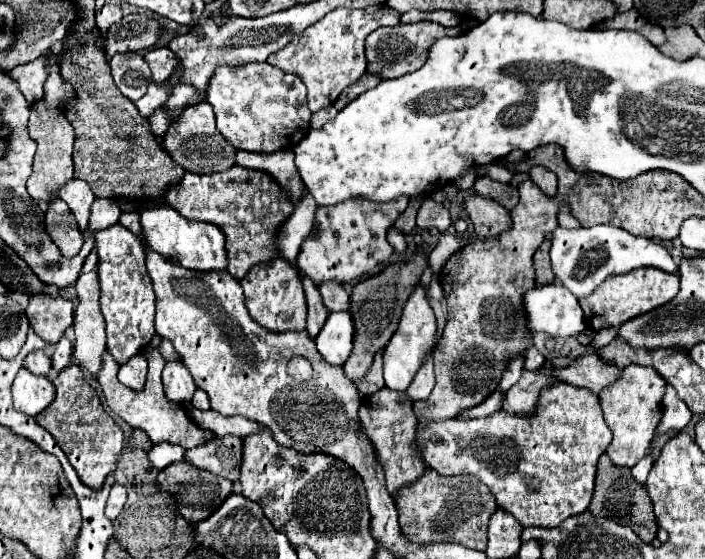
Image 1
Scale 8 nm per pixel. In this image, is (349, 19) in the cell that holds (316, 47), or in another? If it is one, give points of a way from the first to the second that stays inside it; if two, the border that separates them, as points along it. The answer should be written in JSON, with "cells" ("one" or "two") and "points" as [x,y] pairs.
{"cells":"one","points":[[315,42]]}

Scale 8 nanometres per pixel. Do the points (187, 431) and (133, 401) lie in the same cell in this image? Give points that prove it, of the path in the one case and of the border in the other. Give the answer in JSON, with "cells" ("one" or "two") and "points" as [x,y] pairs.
{"cells":"one","points":[[161,417]]}

